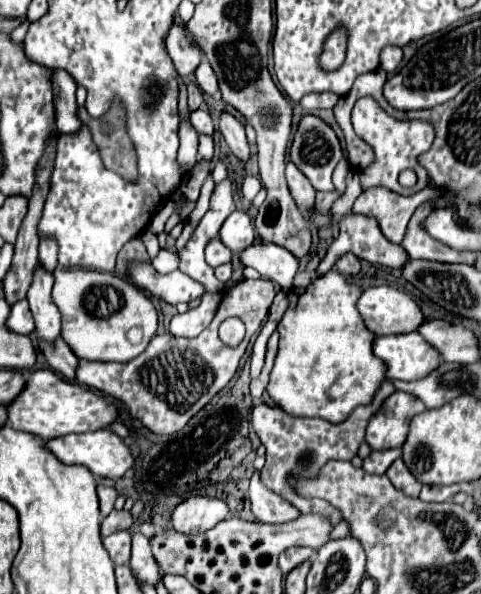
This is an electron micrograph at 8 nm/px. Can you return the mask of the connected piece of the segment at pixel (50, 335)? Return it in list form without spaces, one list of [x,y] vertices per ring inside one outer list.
[[[37,267],[31,289],[27,293],[27,301],[31,305],[31,313],[35,319],[37,337],[53,345],[61,337],[61,313],[51,299],[51,287],[53,287],[53,275],[43,273]]]

